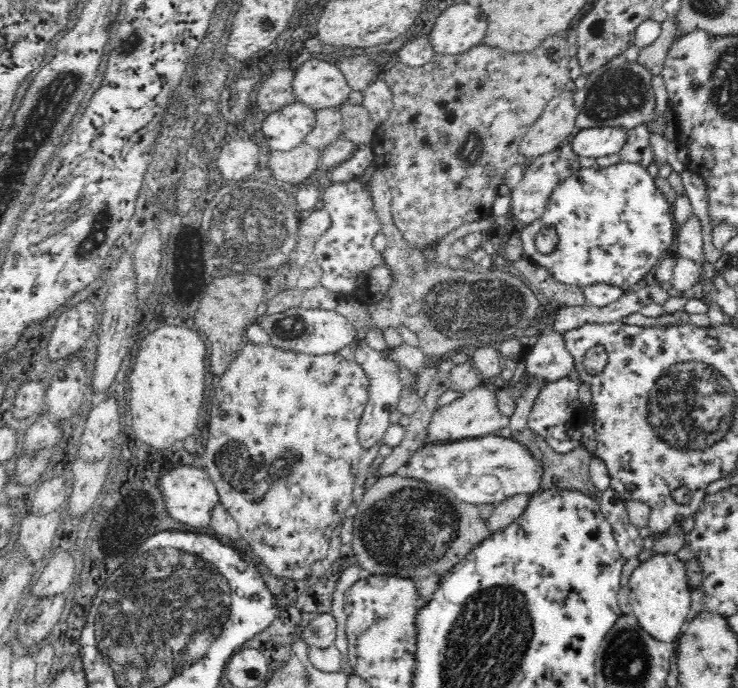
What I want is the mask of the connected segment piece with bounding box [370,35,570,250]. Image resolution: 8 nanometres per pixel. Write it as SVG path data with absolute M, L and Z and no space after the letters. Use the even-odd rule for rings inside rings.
M559 36L546 37L538 48L527 53L507 53L500 52L499 49L487 44L473 46L466 52L448 55L435 53L426 64L422 66L406 66L398 61L392 62L384 72L380 74L382 80L390 87L393 95L393 107L389 117L375 128L375 136L370 144L373 150L373 164L385 176L390 185L392 193L392 219L395 226L401 231L403 239L412 247L421 250L424 246L438 242L444 235L461 226L465 222L479 221L483 217L491 216L491 208L494 199L497 196L496 190L502 184L504 173L513 164L518 162L519 144L522 136L526 134L528 126L534 124L536 119L543 113L545 106L552 98L565 92L565 87L569 81L568 57L566 55L567 47L563 39Z

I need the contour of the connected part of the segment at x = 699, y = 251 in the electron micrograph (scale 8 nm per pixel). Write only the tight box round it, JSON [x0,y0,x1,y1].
[673,213,704,263]

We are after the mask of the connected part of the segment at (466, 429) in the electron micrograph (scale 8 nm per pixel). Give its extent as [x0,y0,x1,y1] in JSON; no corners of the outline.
[426,382,508,445]

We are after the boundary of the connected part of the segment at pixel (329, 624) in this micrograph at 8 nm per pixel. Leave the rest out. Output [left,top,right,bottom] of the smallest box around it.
[302,613,336,649]

